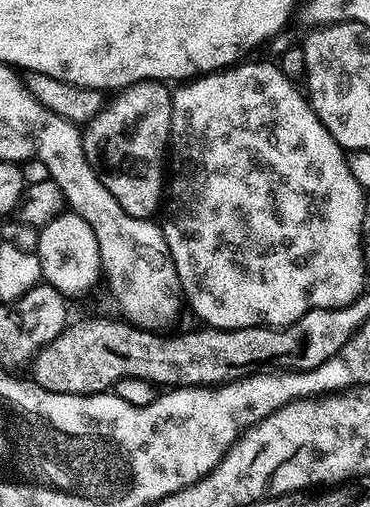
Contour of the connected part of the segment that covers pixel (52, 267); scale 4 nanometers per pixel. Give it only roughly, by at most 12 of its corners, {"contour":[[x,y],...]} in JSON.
{"contour":[[63,211],[37,230],[42,281],[73,299],[103,280],[100,243]]}

